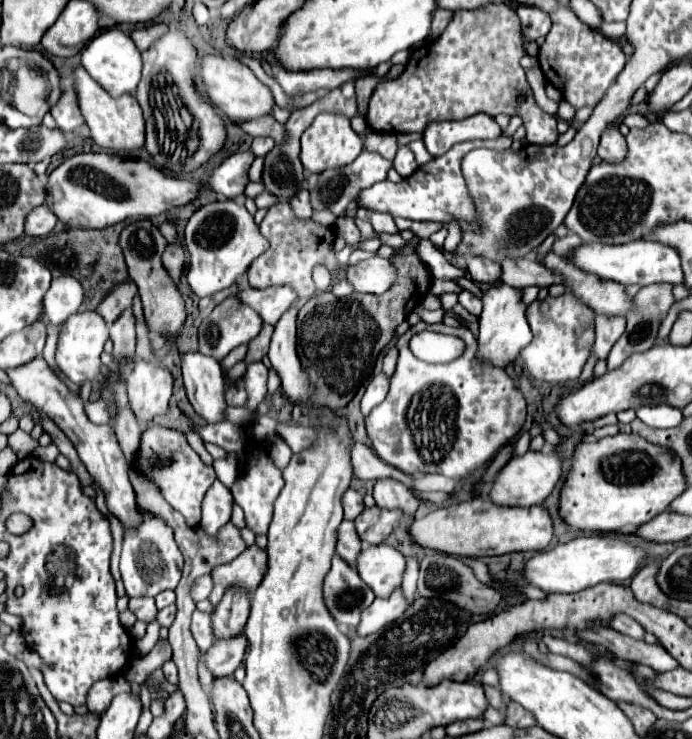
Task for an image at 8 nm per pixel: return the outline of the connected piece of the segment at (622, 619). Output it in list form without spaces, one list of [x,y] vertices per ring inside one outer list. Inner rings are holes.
[[[615,615],[611,621],[611,627],[633,639],[643,639],[643,635],[645,635],[645,629],[637,621],[633,621],[629,615]]]

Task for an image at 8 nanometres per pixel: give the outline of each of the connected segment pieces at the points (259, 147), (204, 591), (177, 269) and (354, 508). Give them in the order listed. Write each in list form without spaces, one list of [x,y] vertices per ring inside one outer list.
[[[257,137],[257,139],[253,139],[253,145],[251,145],[251,151],[257,155],[257,157],[265,157],[271,149],[273,149],[273,139],[271,137],[267,137],[267,139],[263,139],[263,137]]]
[[[201,577],[201,581],[197,581],[197,585],[193,585],[193,601],[199,603],[199,601],[207,599],[211,591],[213,591],[213,579]]]
[[[179,241],[169,243],[167,249],[163,251],[163,257],[161,259],[163,259],[163,267],[167,269],[169,277],[175,283],[179,283],[179,279],[185,273],[185,249],[183,249],[183,245]]]
[[[349,489],[345,495],[343,495],[343,509],[345,509],[345,519],[353,521],[363,509],[363,495],[357,493],[355,489]]]

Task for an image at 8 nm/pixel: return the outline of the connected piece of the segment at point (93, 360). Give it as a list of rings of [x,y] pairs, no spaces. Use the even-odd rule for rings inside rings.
[[[85,311],[85,313],[75,313],[65,321],[65,327],[59,335],[59,343],[57,343],[57,353],[55,353],[55,361],[59,365],[59,369],[77,385],[81,385],[83,381],[93,381],[99,371],[101,371],[101,353],[103,353],[103,345],[109,339],[109,327],[103,321],[103,317],[95,311]]]

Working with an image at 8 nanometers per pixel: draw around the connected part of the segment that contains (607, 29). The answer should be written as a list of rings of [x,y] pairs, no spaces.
[[[603,22],[600,27],[600,32],[603,33],[609,39],[619,39],[624,33],[624,23],[625,22]]]

